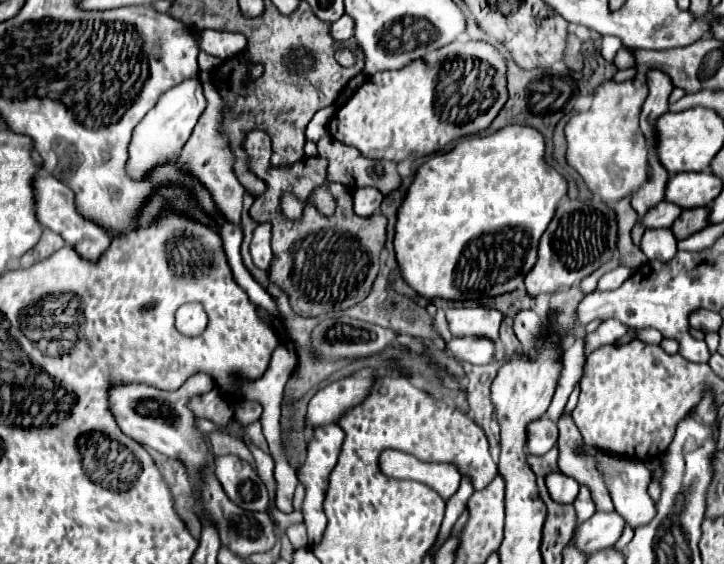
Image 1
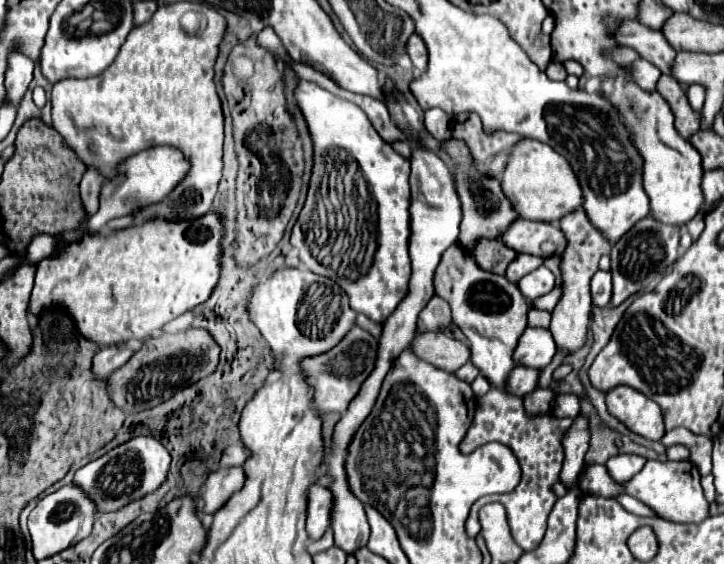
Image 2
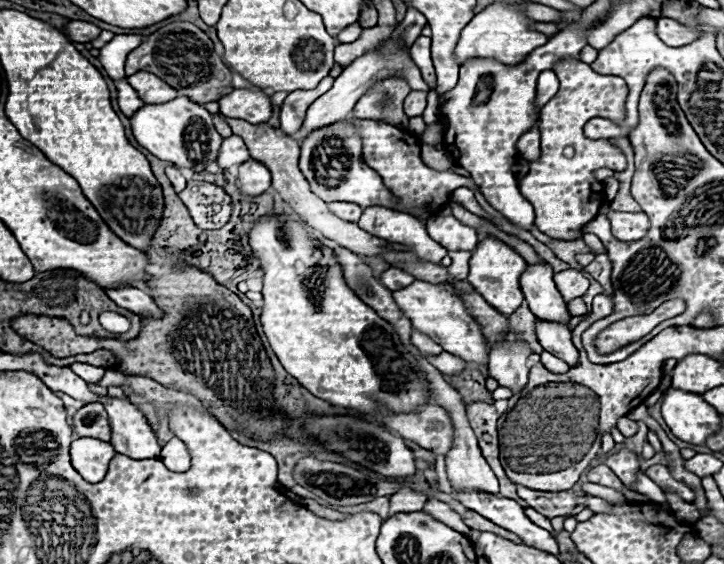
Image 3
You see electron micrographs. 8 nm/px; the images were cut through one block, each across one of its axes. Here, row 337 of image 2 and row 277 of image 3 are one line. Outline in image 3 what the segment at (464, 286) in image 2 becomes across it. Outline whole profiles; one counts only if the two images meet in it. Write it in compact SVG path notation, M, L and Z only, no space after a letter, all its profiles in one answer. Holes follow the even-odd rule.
M484 238L482 242L478 242L476 250L472 252L470 258L470 272L466 276L466 282L470 286L474 286L476 292L480 292L480 296L484 296L484 300L494 306L496 310L500 310L502 314L510 316L524 300L522 290L520 290L520 276L526 270L526 260L516 254L508 244L496 240L496 238Z

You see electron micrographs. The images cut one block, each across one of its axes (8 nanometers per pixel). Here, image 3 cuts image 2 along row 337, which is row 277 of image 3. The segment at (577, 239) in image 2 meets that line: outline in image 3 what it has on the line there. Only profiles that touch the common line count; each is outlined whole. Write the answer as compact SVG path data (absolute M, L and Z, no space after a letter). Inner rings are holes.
M574 268L556 272L554 282L556 282L556 286L562 292L566 302L574 300L574 296L584 296L588 286L590 286L590 280L580 270L574 270Z

